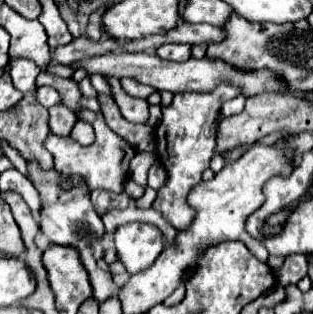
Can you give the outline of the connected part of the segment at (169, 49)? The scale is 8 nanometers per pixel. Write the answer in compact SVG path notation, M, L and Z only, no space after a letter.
M164 43L158 47L158 57L170 59L170 61L188 61L190 59L190 45L180 43Z

